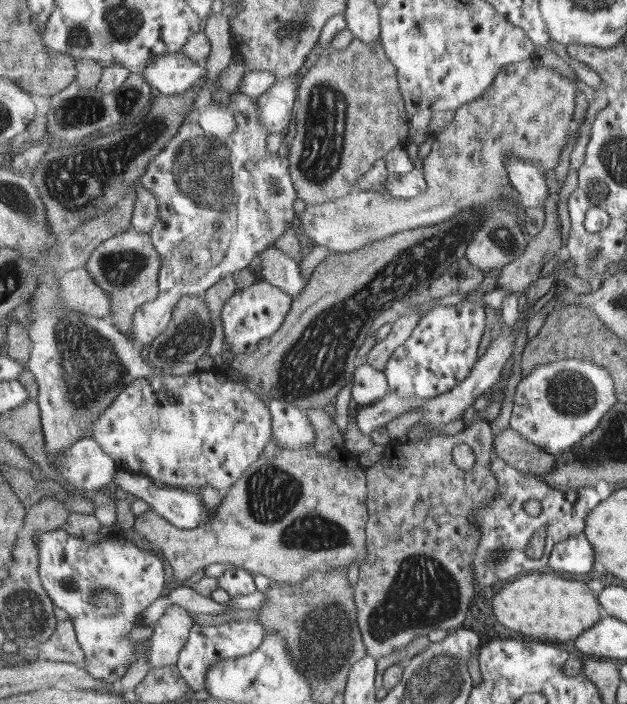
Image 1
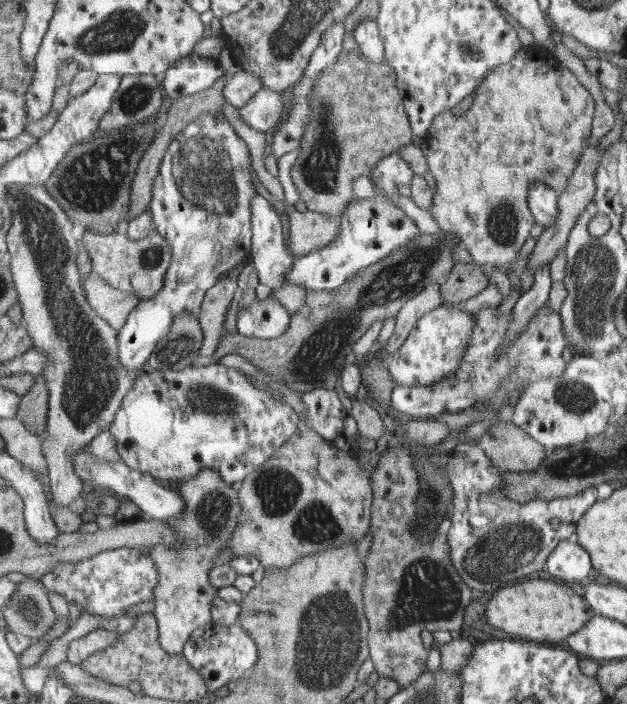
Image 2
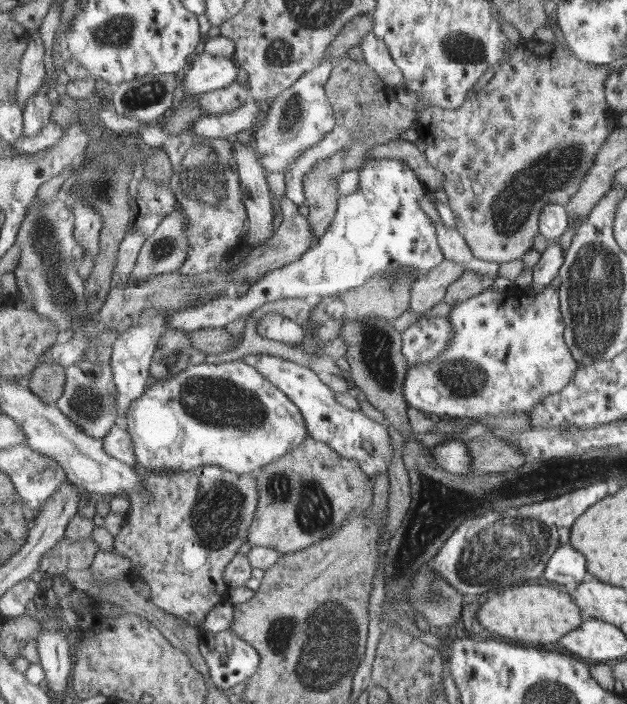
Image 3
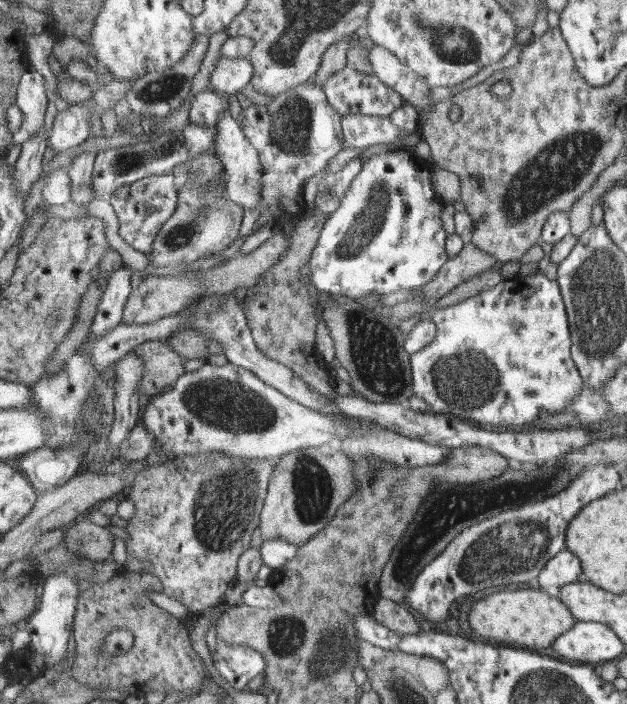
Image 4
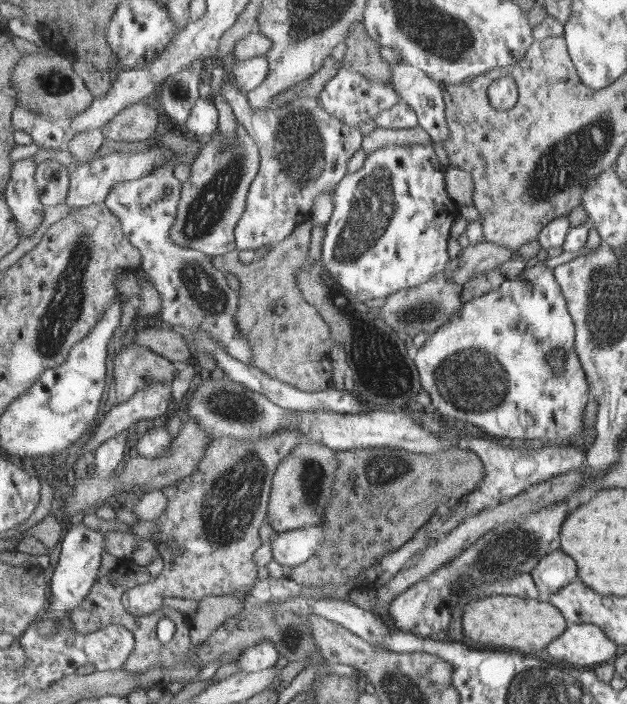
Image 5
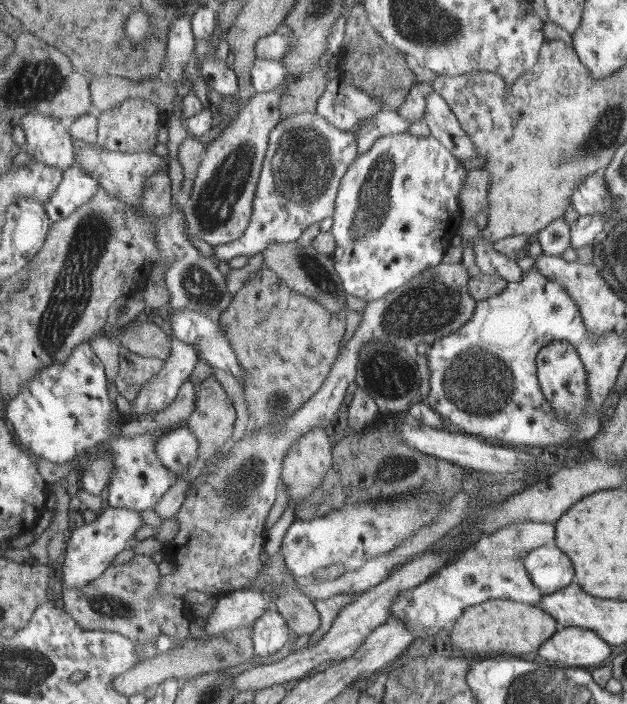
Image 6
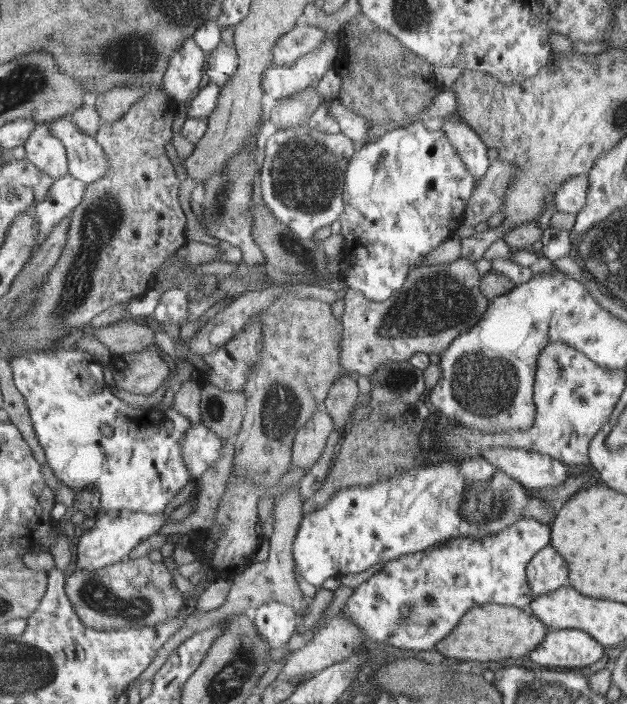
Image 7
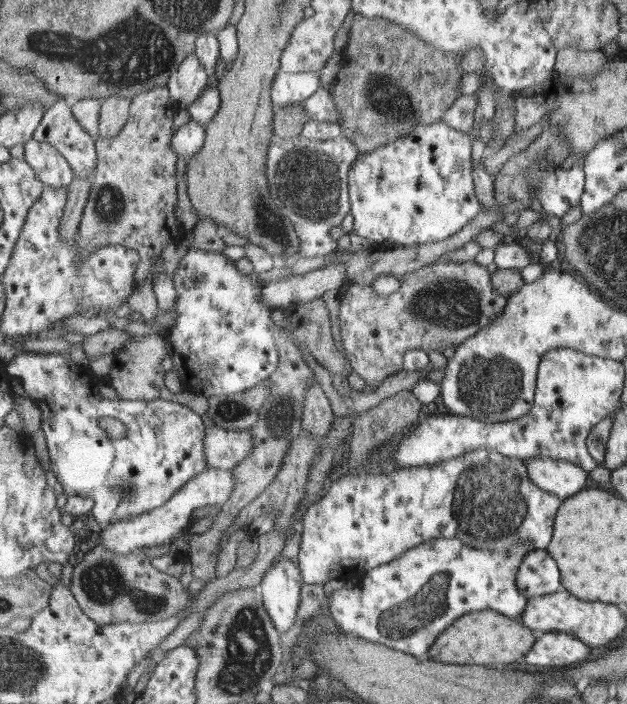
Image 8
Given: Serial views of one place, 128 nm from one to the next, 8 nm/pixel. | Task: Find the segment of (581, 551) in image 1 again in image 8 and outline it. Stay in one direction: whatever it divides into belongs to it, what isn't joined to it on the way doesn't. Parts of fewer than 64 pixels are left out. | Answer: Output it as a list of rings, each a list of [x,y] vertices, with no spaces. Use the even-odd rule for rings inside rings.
[[[537,549],[523,560],[517,574],[519,591],[527,598],[550,595],[563,590],[561,570],[545,549]]]

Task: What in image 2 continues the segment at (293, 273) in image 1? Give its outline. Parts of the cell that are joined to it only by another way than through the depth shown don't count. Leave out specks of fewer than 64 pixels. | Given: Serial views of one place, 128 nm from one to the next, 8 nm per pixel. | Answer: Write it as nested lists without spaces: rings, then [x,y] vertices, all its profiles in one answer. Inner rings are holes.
[[[259,194],[251,200],[251,212],[251,225],[253,225],[252,262],[256,266],[262,284],[268,285],[271,289],[281,288],[287,282],[287,274],[293,270],[293,262],[295,262],[295,256],[289,253],[289,249],[285,245],[281,216],[275,212],[271,202]]]

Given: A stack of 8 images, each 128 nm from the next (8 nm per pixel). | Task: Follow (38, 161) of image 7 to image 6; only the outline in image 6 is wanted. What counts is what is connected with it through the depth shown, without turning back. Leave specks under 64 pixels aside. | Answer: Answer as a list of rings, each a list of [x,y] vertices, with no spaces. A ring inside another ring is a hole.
[[[39,113],[25,115],[17,123],[20,123],[25,130],[28,151],[34,160],[44,162],[49,166],[57,166],[64,171],[76,163],[76,146],[68,131],[68,123]]]

